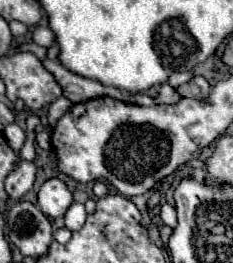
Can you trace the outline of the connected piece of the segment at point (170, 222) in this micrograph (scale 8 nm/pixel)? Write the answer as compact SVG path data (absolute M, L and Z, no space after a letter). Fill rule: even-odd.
M164 203L164 205L160 207L160 217L162 217L162 221L164 221L168 227L172 227L172 229L174 229L174 225L178 223L178 221L176 221L176 209L174 209L172 205L168 205L168 203Z

